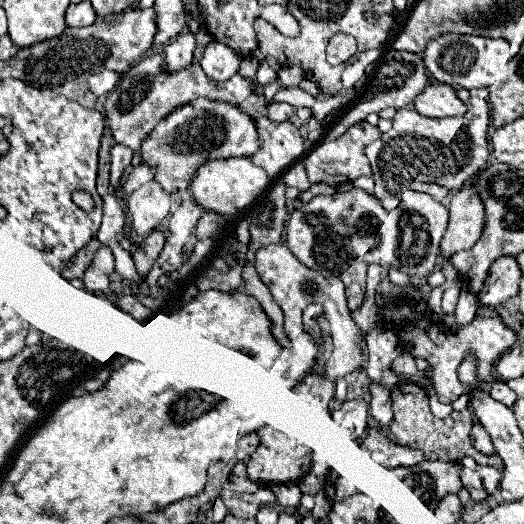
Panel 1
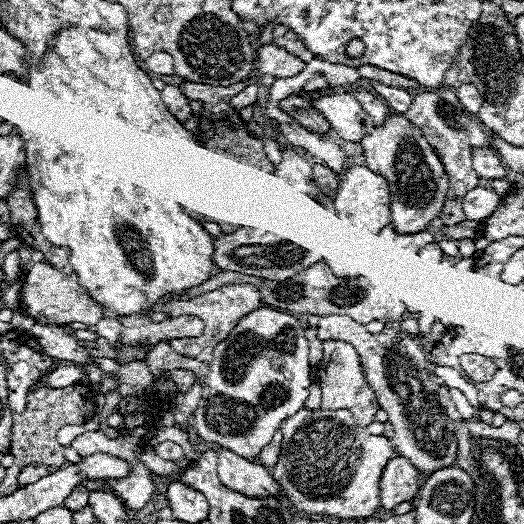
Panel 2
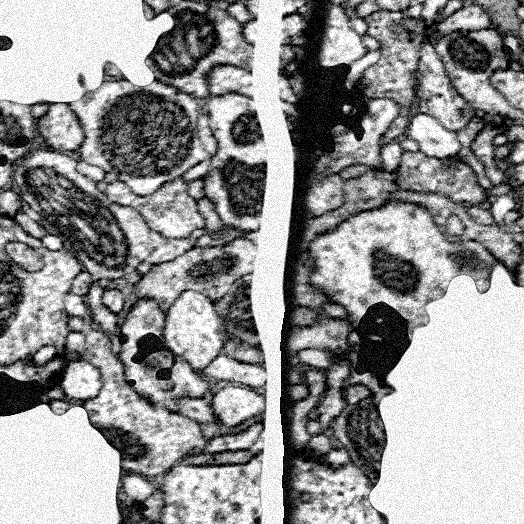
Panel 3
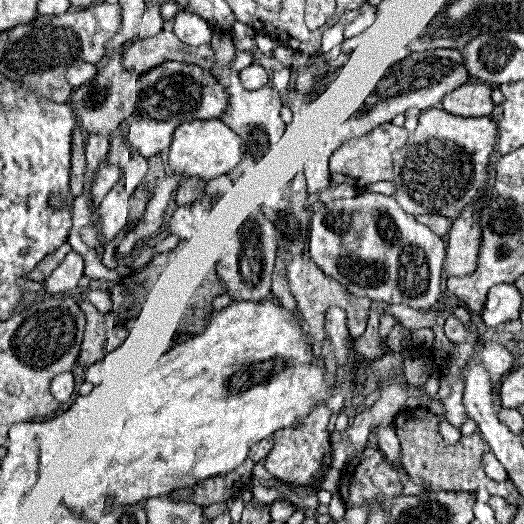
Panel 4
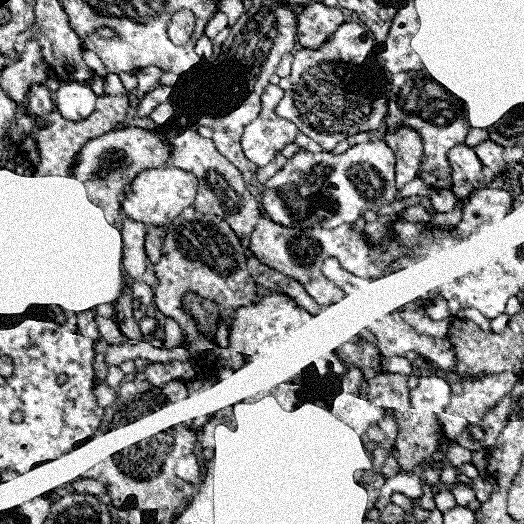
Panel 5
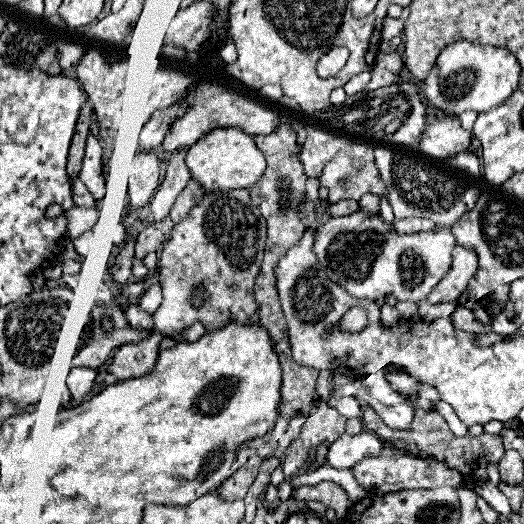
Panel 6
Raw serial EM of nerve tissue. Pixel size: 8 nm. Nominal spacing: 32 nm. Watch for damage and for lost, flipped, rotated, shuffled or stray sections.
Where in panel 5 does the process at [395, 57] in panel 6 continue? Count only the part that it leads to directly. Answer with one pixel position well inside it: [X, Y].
[233, 6]

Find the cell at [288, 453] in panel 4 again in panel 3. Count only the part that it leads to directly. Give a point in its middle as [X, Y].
[455, 179]

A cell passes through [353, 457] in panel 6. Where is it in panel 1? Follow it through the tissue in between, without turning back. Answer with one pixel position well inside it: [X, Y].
[348, 424]

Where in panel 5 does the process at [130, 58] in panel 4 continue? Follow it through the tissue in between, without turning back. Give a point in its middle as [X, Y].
[41, 105]

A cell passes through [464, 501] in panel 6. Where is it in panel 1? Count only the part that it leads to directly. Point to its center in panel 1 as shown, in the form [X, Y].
[449, 510]

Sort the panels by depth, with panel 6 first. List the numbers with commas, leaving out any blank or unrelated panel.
6, 3, 5, 1, 2, 4

